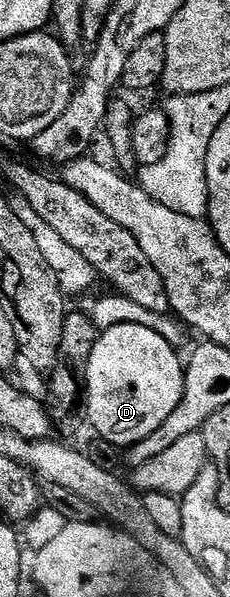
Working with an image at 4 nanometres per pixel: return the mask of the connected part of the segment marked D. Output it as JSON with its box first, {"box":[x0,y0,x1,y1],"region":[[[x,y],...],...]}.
{"box":[83,324,185,446],"region":[[[134,324],[111,326],[111,330],[98,335],[83,379],[87,393],[85,397],[87,420],[91,428],[93,424],[100,439],[116,446],[137,444],[140,440],[146,440],[148,436],[155,434],[155,430],[159,430],[167,422],[167,418],[171,418],[185,393],[185,364],[177,356],[180,356],[178,349],[171,347],[163,338],[159,338],[155,330],[147,330],[147,326]]]}

